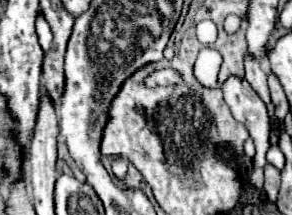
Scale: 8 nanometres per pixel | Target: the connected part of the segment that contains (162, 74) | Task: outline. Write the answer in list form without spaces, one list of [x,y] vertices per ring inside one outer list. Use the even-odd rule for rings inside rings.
[[[161,69],[161,71],[155,71],[147,77],[149,87],[153,87],[153,85],[173,85],[173,83],[179,83],[179,75],[173,69]]]

